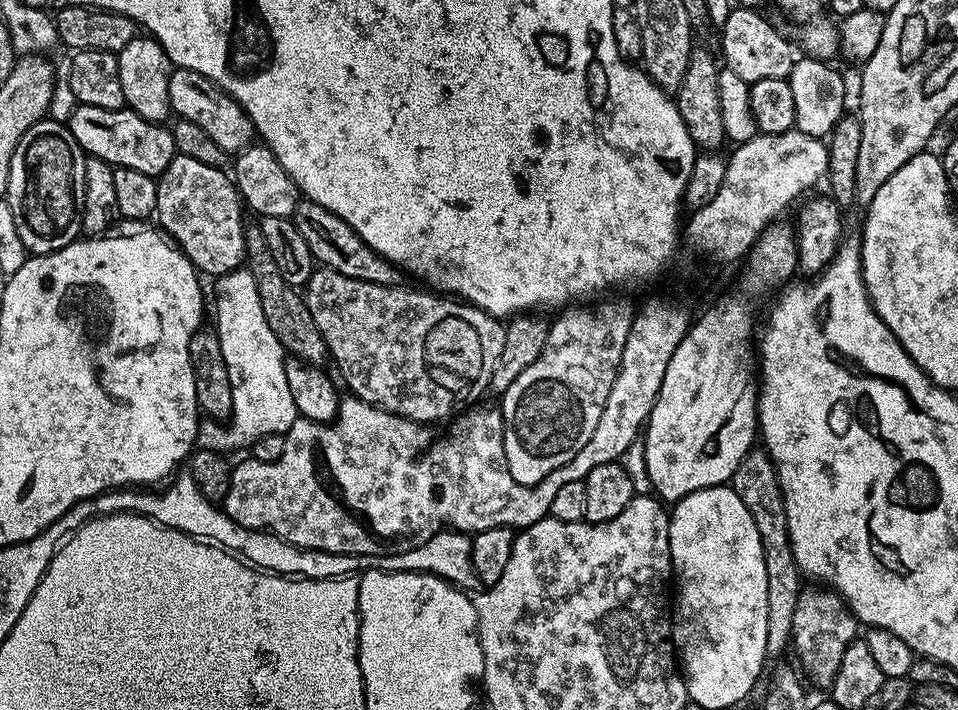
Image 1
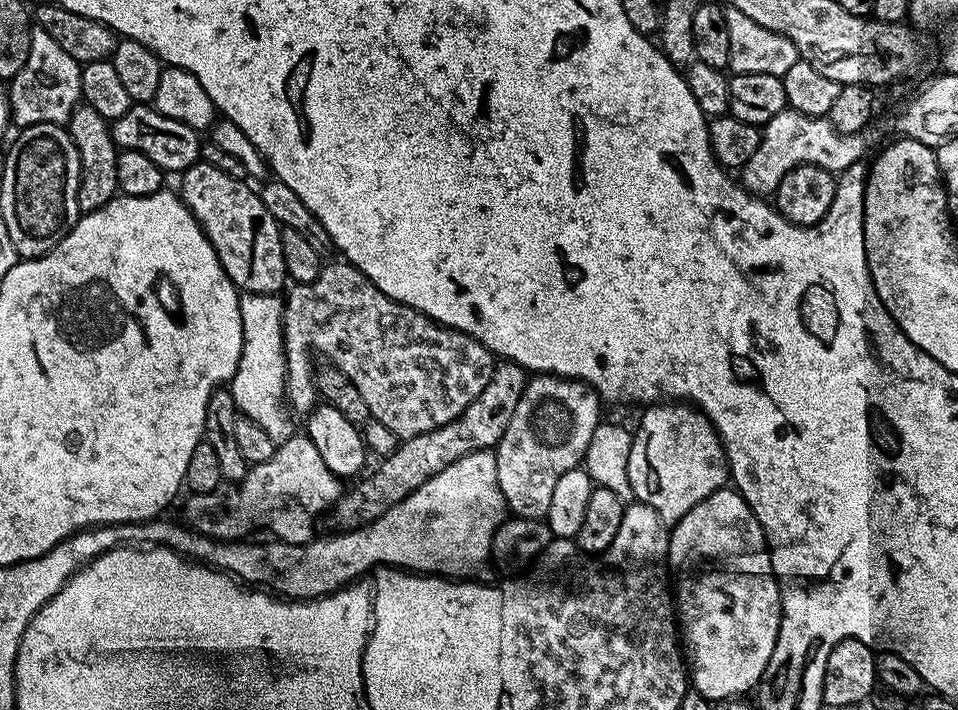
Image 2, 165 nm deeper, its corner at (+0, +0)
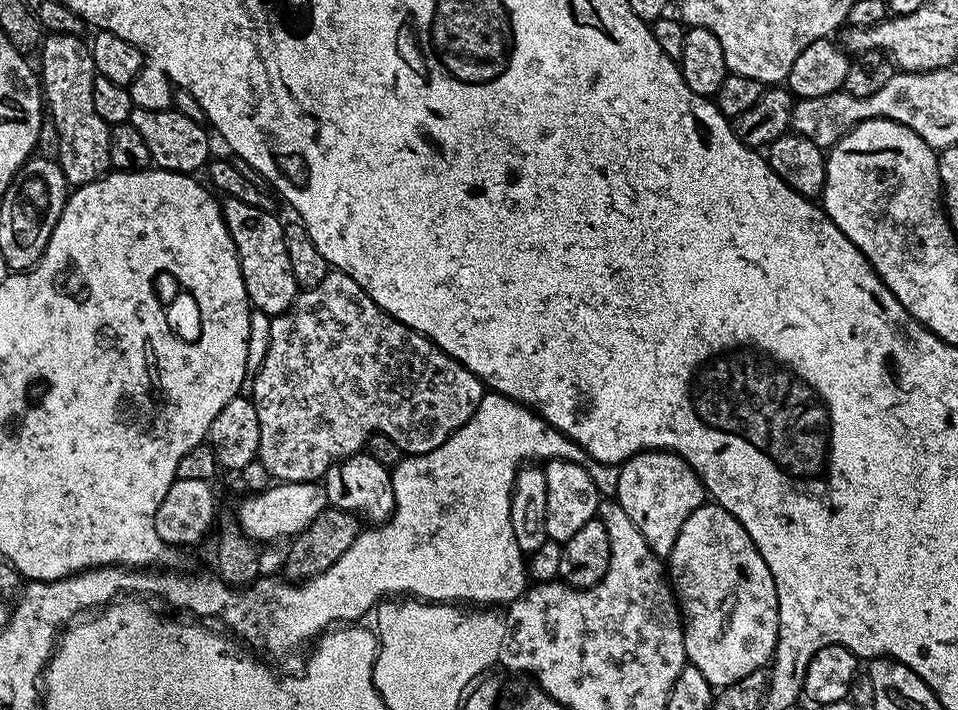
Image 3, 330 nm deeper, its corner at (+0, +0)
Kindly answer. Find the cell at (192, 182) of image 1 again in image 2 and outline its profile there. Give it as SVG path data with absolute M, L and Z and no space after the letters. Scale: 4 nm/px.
M203 162L185 168L179 180L178 195L194 214L210 246L214 246L214 254L218 254L218 262L230 282L241 293L279 293L288 280L286 258L282 258L281 227L274 214L262 206L259 191L251 188L251 183Z

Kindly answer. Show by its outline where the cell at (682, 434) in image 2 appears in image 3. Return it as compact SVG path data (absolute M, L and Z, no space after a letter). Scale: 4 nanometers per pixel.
M645 450L624 461L619 469L614 491L618 506L634 522L657 556L664 558L672 551L676 536L688 516L701 507L706 489L701 477L681 457L667 450Z

